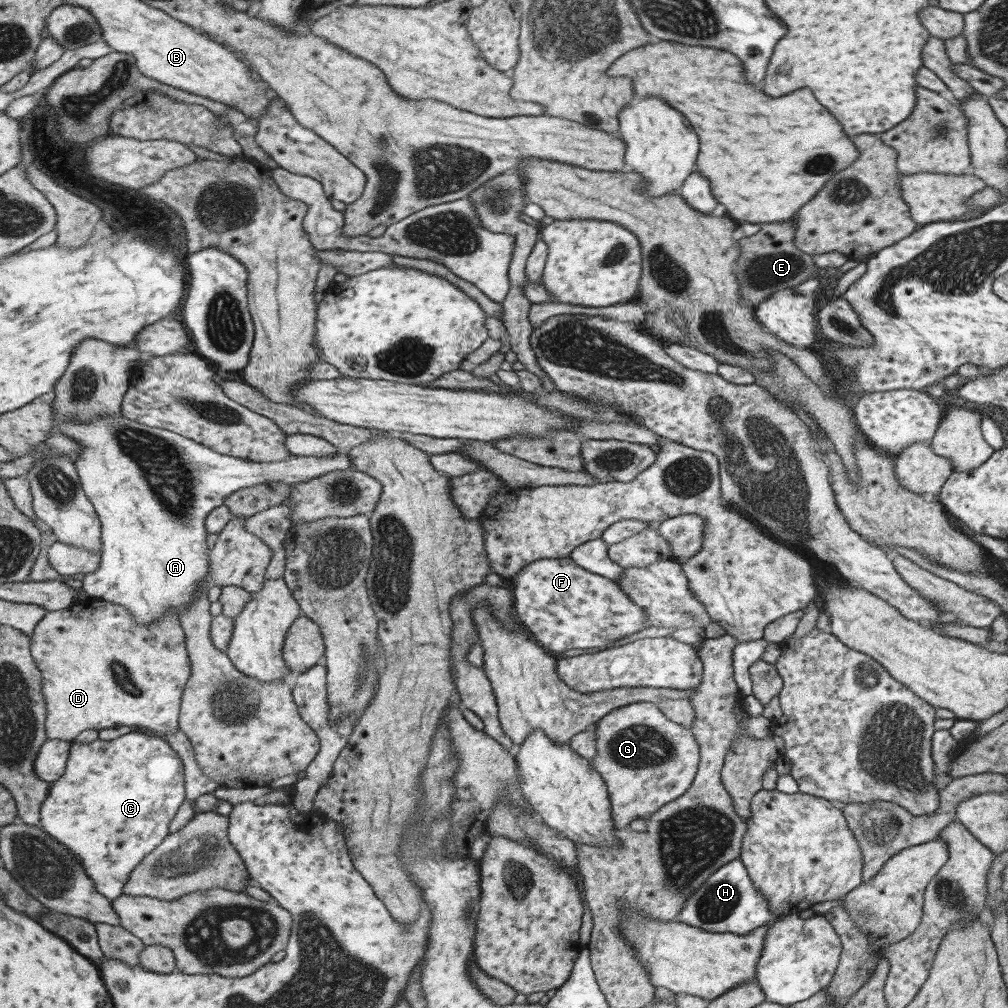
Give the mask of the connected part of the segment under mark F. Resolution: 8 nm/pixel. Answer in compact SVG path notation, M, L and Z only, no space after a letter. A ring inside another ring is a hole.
M570 556L565 558L542 558L530 562L520 568L513 579L512 598L514 602L514 614L521 621L527 633L548 653L555 655L564 650L577 650L577 648L597 648L605 644L623 638L637 630L649 627L644 622L642 606L637 606L629 601L629 595L617 587L615 580L591 574L577 566Z

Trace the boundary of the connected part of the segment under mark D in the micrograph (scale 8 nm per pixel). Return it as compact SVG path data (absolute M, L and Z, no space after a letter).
M88 598L71 606L69 609L50 611L45 618L39 622L32 634L32 655L36 659L37 666L42 672L42 693L46 700L48 718L47 737L51 740L63 740L73 743L75 738L85 730L104 730L111 727L130 726L132 730L144 730L145 732L169 736L175 734L179 728L180 698L187 681L191 679L191 659L187 651L184 632L175 613L169 613L164 620L148 625L138 625L134 622L134 616L126 606L101 601L98 598Z

